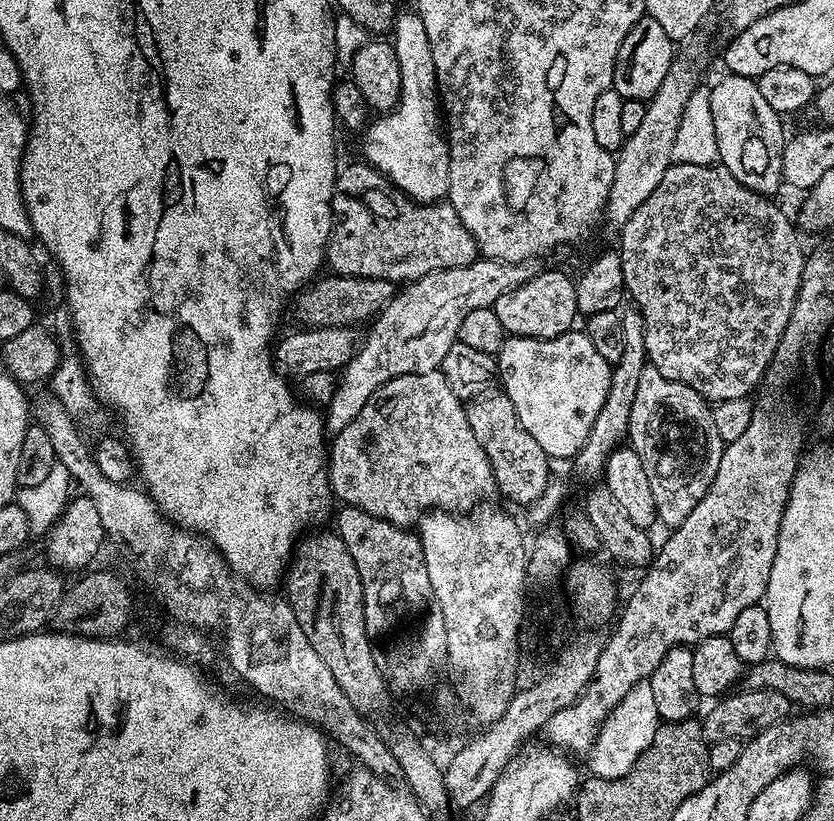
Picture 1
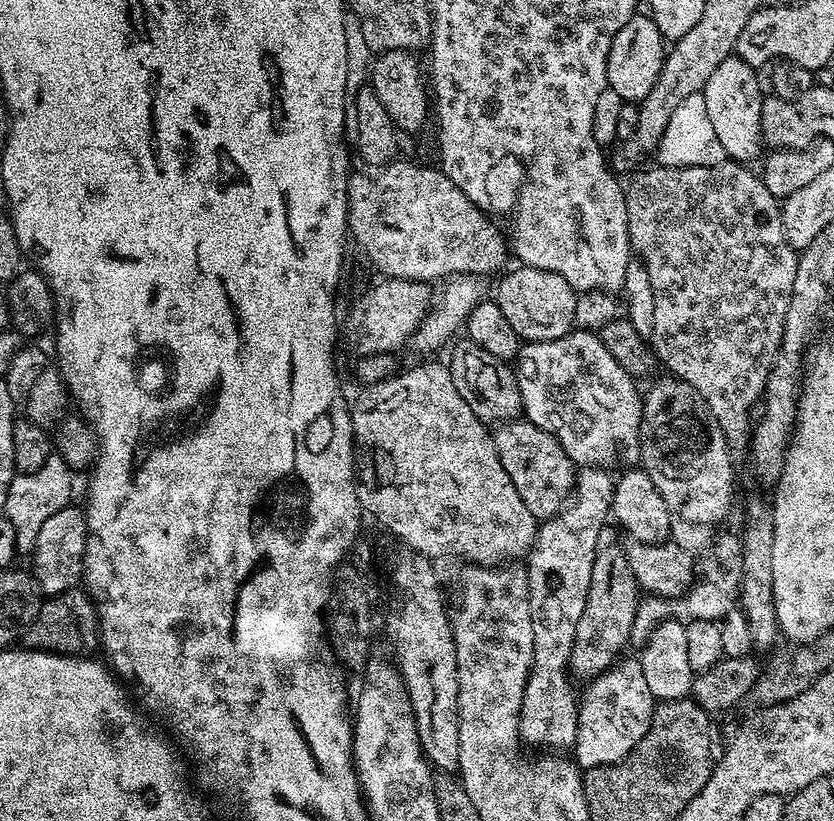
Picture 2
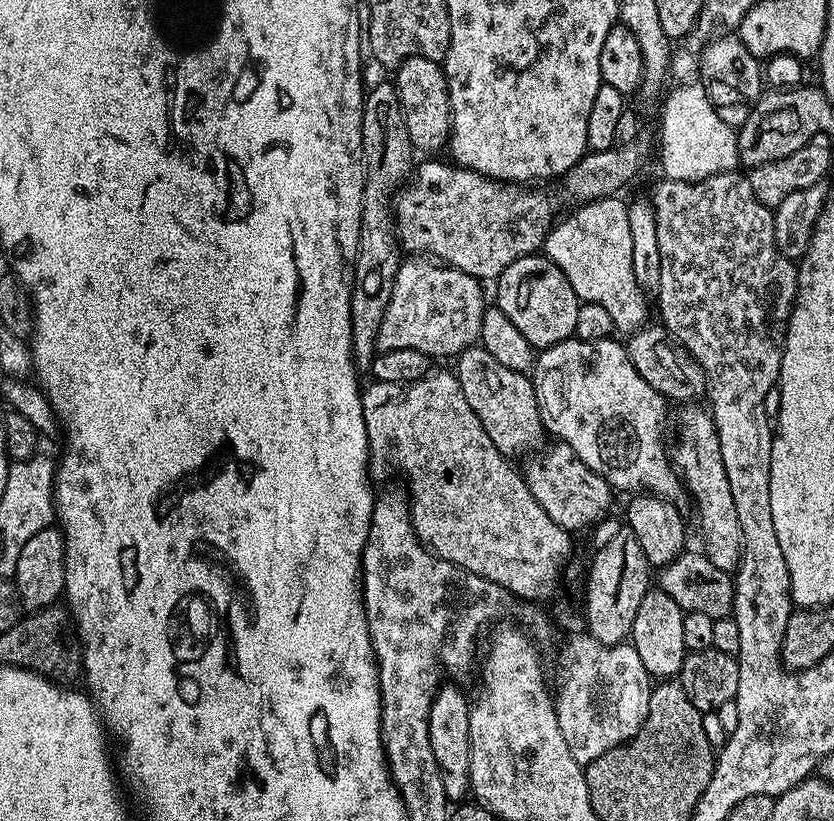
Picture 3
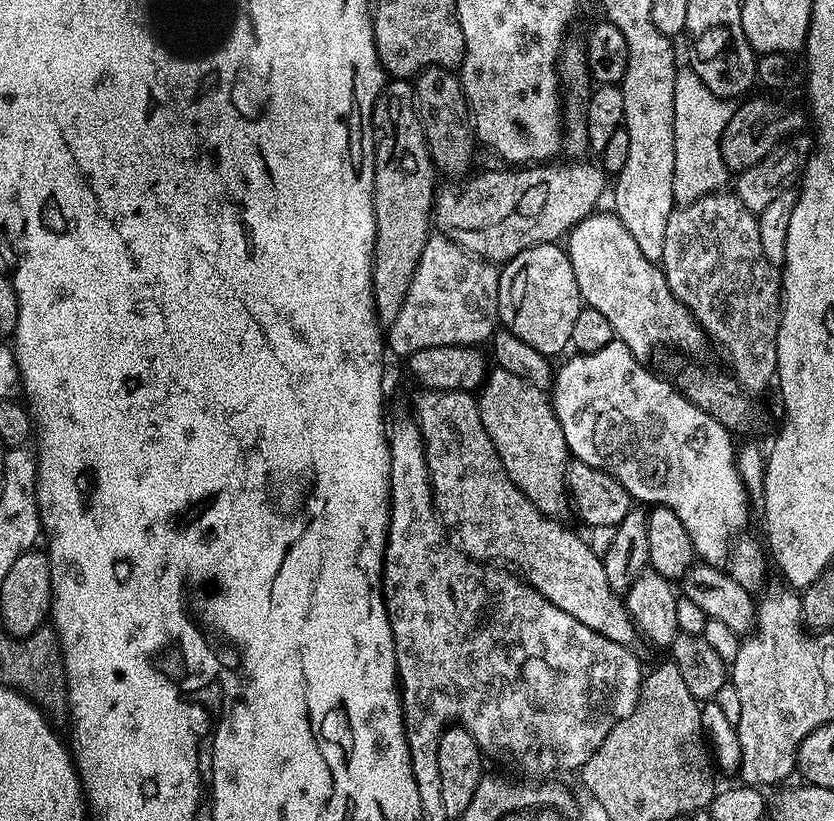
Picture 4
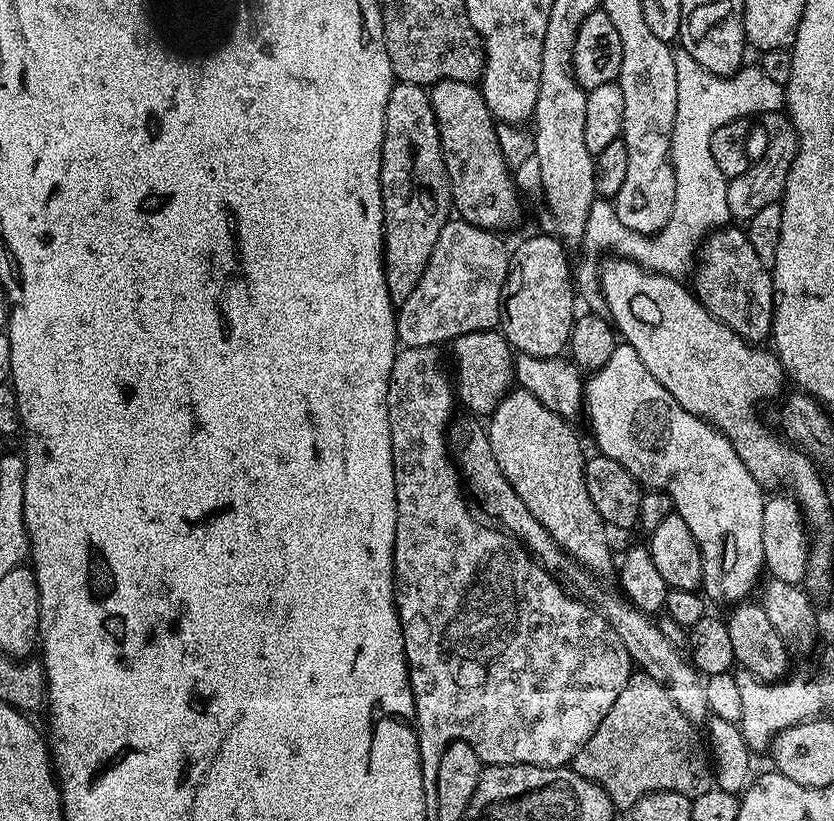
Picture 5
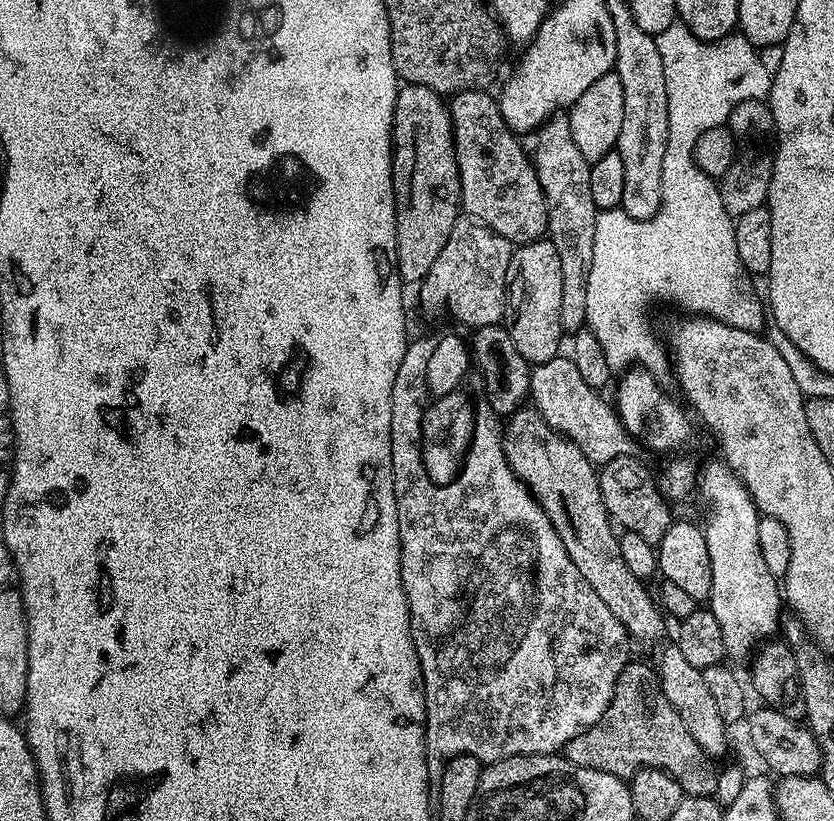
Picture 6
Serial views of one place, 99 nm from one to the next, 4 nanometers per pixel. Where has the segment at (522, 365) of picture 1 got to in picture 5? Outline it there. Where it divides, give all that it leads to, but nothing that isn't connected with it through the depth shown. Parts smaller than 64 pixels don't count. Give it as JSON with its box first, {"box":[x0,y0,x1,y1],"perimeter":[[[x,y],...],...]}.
{"box":[582,342,766,606],"perimeter":[[[623,342],[617,343],[606,366],[587,377],[582,408],[586,416],[588,412],[588,420],[592,423],[595,451],[618,462],[620,466],[626,466],[626,470],[630,470],[633,478],[645,489],[665,492],[672,500],[675,515],[690,526],[690,534],[694,534],[694,542],[698,542],[702,554],[703,595],[709,601],[717,600],[727,606],[747,601],[751,597],[748,595],[757,591],[758,581],[765,571],[762,510],[766,492],[754,474],[746,470],[732,443],[713,424],[682,410],[682,406],[674,402],[670,390],[666,390],[666,386],[662,386],[662,382],[658,382],[650,370],[646,370],[634,346]]]}

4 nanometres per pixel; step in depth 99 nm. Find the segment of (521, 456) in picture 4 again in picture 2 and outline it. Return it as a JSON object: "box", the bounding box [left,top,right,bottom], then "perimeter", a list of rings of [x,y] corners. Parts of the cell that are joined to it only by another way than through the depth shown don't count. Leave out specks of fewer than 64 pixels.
{"box":[448,338,523,424],"perimeter":[[[462,338],[452,350],[448,365],[451,378],[458,394],[462,395],[470,410],[474,411],[480,421],[487,424],[508,423],[517,419],[523,408],[521,406],[521,390],[513,367],[494,355],[482,350],[473,340]]]}

